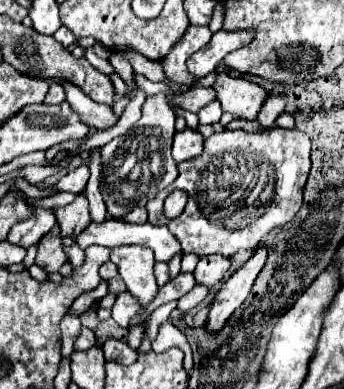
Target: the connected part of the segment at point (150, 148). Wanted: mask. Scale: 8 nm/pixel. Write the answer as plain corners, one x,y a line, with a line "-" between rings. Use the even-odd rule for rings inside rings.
154,95
148,97
144,107
142,107
142,117
138,123
124,135
114,137
110,143
106,143
100,149
102,155
102,171
100,171
100,193
104,195
106,209
110,217
122,217
130,213
136,205
136,195
146,195
146,201
150,201
160,189
168,187
178,171
176,171
176,161
170,155
172,147
172,137
174,137
174,111
166,105
164,95
-
128,157
136,159
136,169
132,169
128,175
122,177
120,169
128,161

